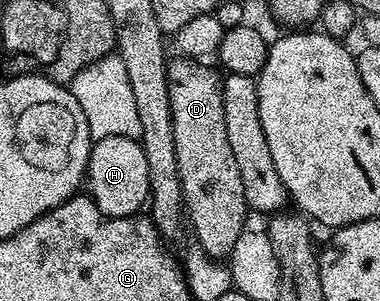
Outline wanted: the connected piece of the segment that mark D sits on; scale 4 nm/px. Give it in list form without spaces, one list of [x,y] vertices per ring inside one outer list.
[[[175,57],[166,63],[166,81],[167,89],[170,94],[171,103],[171,129],[172,137],[175,141],[175,157],[176,169],[178,170],[179,184],[182,186],[182,202],[184,204],[185,214],[190,214],[190,227],[194,230],[193,242],[201,247],[203,251],[211,256],[222,257],[229,256],[232,245],[236,245],[236,237],[240,237],[240,233],[247,226],[246,214],[248,208],[246,206],[246,198],[244,197],[244,187],[240,181],[240,169],[236,166],[236,157],[232,153],[232,145],[228,145],[228,125],[224,125],[224,101],[222,100],[222,79],[219,72],[213,71],[210,67],[205,67],[206,63],[199,61],[197,58]]]

